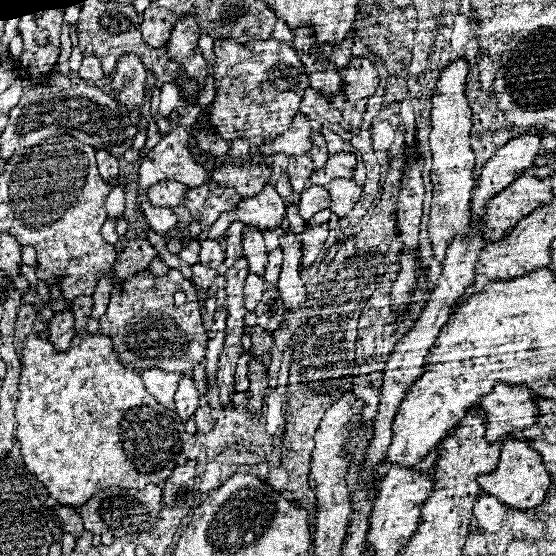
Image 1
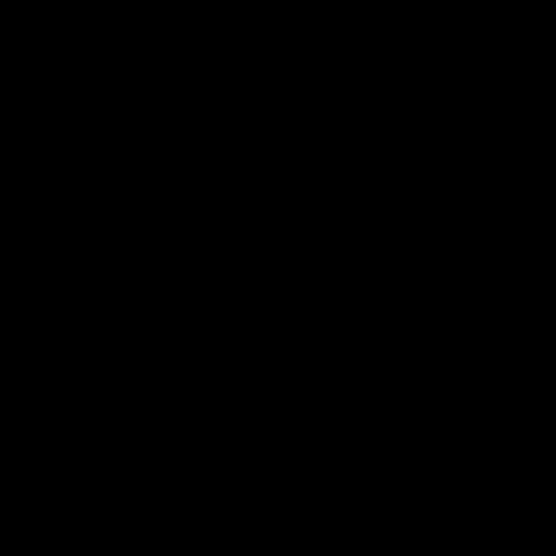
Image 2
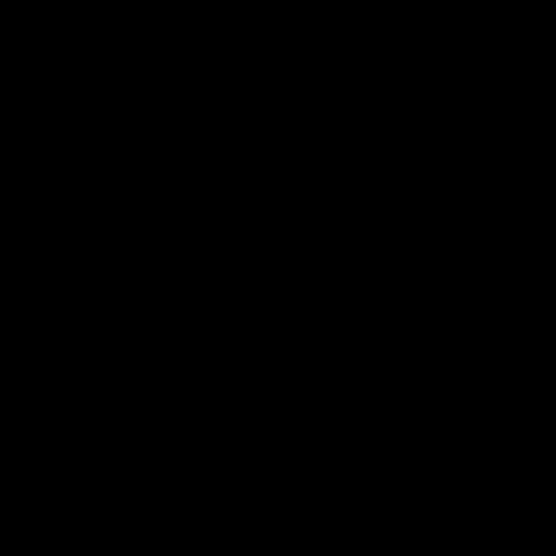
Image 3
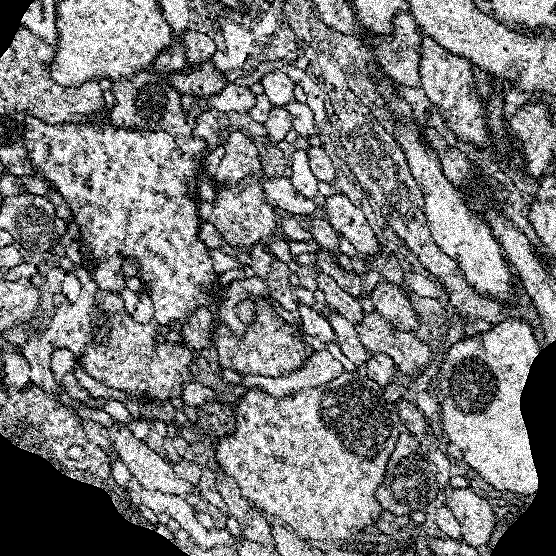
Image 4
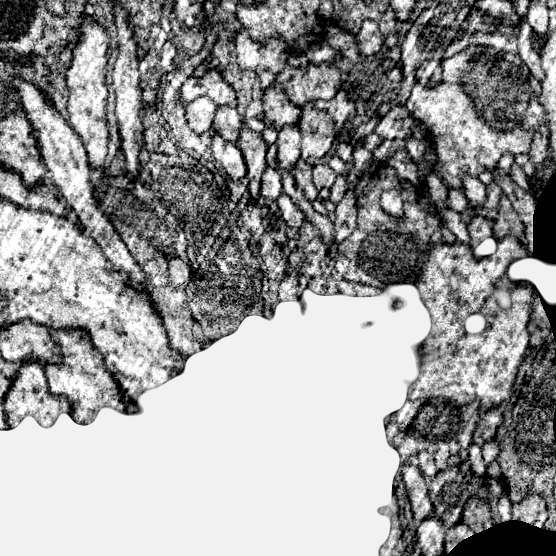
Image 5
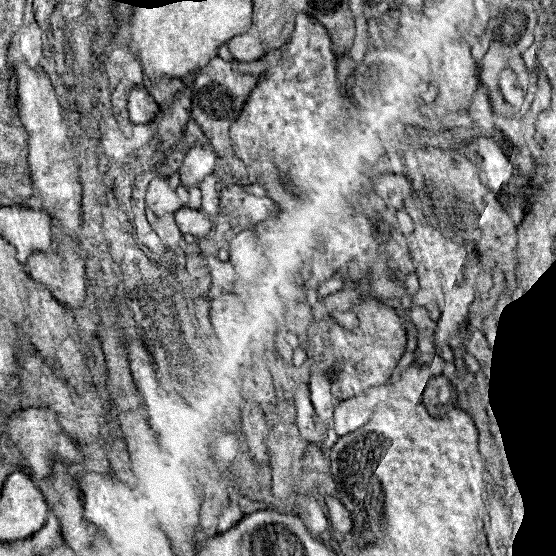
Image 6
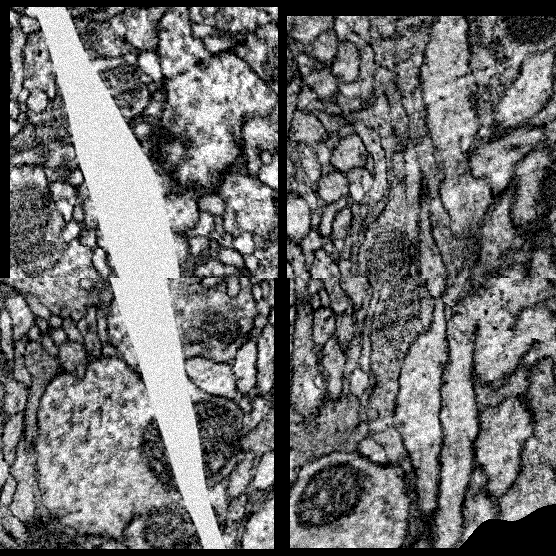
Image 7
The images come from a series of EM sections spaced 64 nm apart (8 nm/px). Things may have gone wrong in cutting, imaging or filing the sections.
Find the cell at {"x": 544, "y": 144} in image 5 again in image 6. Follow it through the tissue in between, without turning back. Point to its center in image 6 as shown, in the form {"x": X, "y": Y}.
{"x": 477, "y": 348}

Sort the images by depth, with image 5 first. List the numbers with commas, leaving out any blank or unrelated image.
5, 1, 7, 6, 4

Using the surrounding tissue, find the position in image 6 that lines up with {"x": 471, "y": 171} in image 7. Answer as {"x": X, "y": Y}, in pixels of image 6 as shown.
{"x": 50, "y": 239}

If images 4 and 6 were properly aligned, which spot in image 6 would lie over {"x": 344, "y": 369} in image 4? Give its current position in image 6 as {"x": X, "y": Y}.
{"x": 339, "y": 436}

